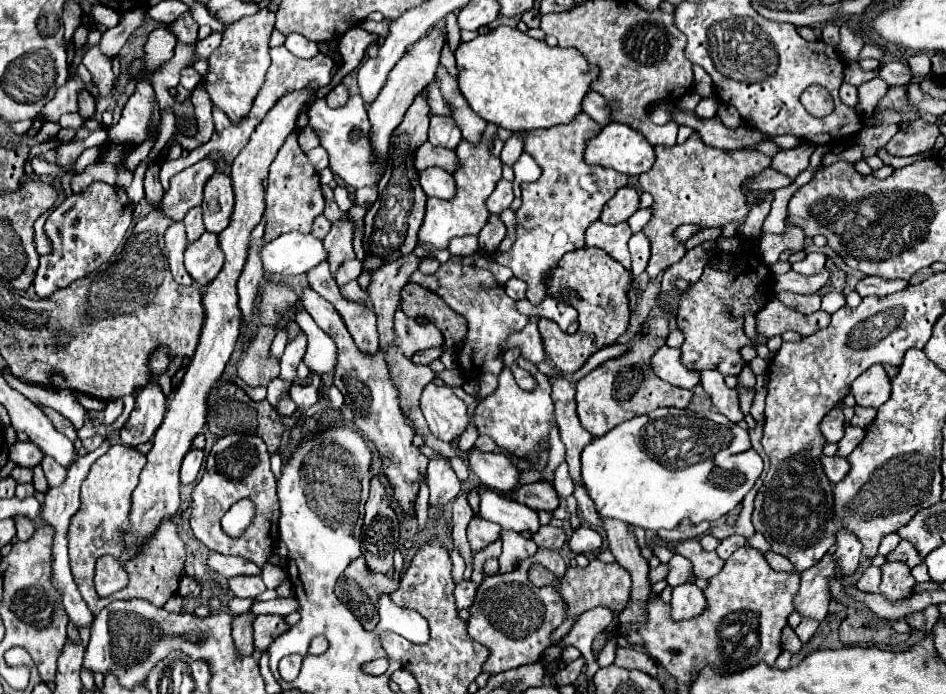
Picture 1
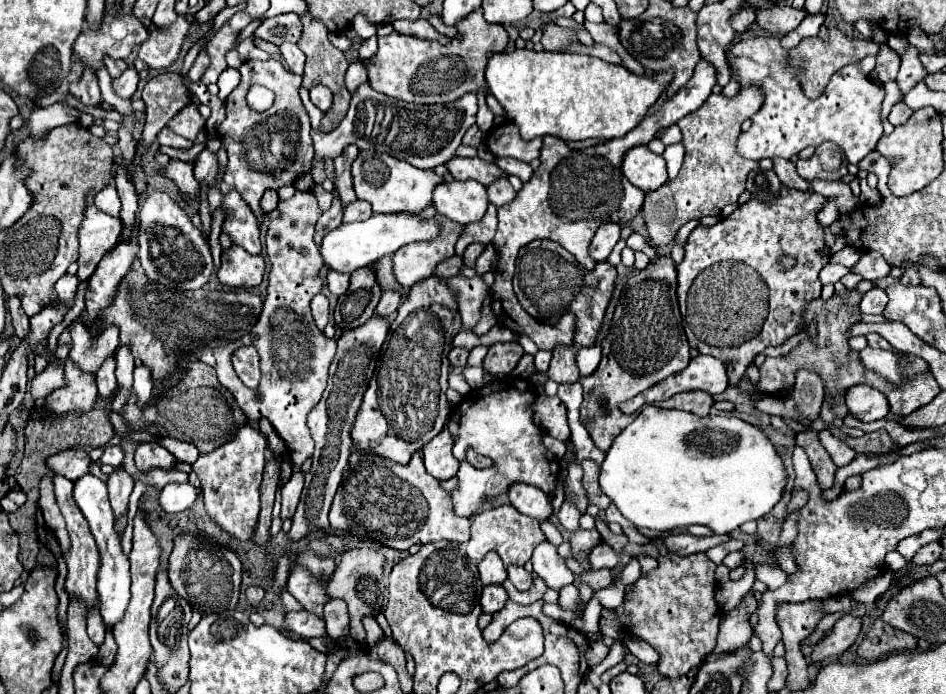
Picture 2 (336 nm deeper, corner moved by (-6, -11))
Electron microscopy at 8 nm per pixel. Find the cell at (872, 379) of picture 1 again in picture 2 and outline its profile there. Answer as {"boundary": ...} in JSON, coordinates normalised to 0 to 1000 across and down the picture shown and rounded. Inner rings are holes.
{"boundary":[[[919,555],[897,558],[893,566],[893,584],[897,595],[912,610],[933,604],[940,595],[940,581],[936,569]]]}

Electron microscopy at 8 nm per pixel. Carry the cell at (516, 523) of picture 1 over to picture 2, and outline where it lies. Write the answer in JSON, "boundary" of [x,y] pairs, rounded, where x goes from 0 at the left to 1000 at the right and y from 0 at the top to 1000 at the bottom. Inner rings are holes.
{"boundary":[[[580,780],[566,788],[561,808],[563,808],[563,823],[576,837],[580,849],[593,852],[597,843],[608,837],[606,826],[597,814],[597,805],[589,800],[589,788],[582,785]]]}

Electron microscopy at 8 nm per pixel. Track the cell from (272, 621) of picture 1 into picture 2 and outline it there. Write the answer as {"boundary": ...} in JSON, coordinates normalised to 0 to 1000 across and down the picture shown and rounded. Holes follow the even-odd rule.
{"boundary":[[[314,880],[314,883],[303,883],[301,901],[305,909],[314,912],[320,921],[329,921],[329,918],[344,918],[346,906],[344,906],[344,895],[341,889],[327,883],[327,880]]]}

